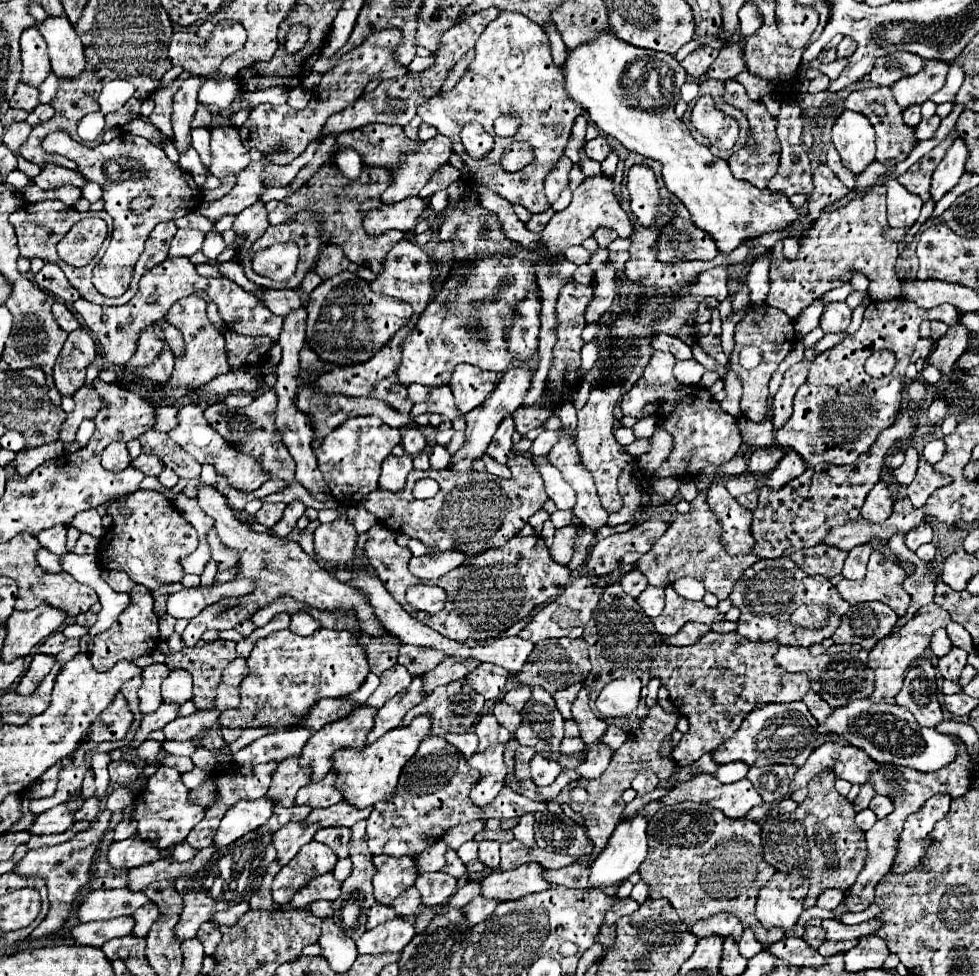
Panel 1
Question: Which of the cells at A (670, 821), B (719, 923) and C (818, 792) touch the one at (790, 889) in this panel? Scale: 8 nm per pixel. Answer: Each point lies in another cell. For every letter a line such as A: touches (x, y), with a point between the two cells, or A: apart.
A: touches (755, 906)
B: apart
C: touches (802, 876)

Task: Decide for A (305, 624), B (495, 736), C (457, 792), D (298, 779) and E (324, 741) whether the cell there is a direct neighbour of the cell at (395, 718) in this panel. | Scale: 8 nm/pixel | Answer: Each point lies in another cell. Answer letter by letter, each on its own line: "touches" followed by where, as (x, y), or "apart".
A: apart
B: apart
C: apart
D: apart
E: touches (371, 728)

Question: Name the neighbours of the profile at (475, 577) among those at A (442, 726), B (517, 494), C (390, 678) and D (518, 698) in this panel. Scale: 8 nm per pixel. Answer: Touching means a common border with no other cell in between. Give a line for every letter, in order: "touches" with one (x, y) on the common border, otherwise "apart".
A: apart
B: touches (493, 547)
C: apart
D: apart

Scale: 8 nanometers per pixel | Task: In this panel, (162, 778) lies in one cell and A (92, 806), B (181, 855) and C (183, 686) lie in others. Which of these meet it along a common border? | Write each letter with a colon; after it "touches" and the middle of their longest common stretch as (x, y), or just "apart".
A: apart
B: touches (177, 843)
C: apart

